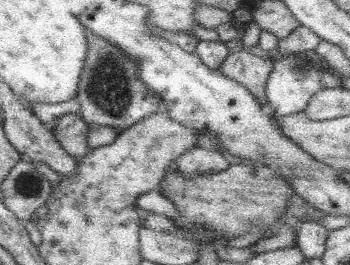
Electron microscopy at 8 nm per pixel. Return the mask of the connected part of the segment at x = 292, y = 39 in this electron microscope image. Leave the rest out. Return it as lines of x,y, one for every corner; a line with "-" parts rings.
300,24
291,34
280,39
274,52
269,54
267,51
258,48
257,45
248,47
254,55
266,59
267,57
276,58
278,54
290,54
307,52
313,53
315,47
321,42
321,37
316,35
309,27

